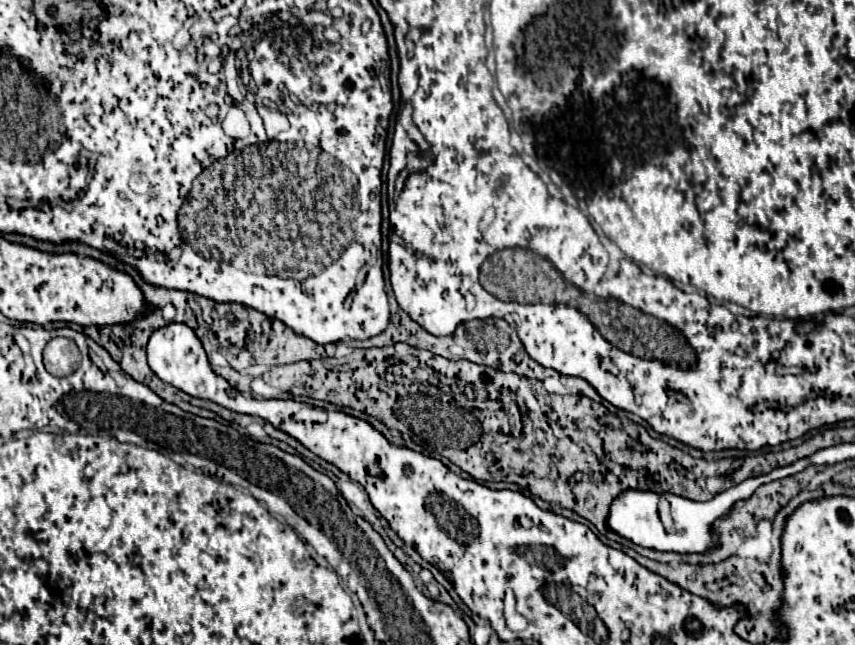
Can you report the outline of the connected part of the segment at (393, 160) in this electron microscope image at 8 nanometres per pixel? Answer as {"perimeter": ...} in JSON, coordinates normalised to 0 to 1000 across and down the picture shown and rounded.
{"perimeter":[[[464,188],[456,228],[456,259],[453,271],[454,309],[458,312],[461,301],[461,278],[463,271],[475,259],[475,240],[477,237],[491,237],[487,222],[475,209],[470,194]]]}

